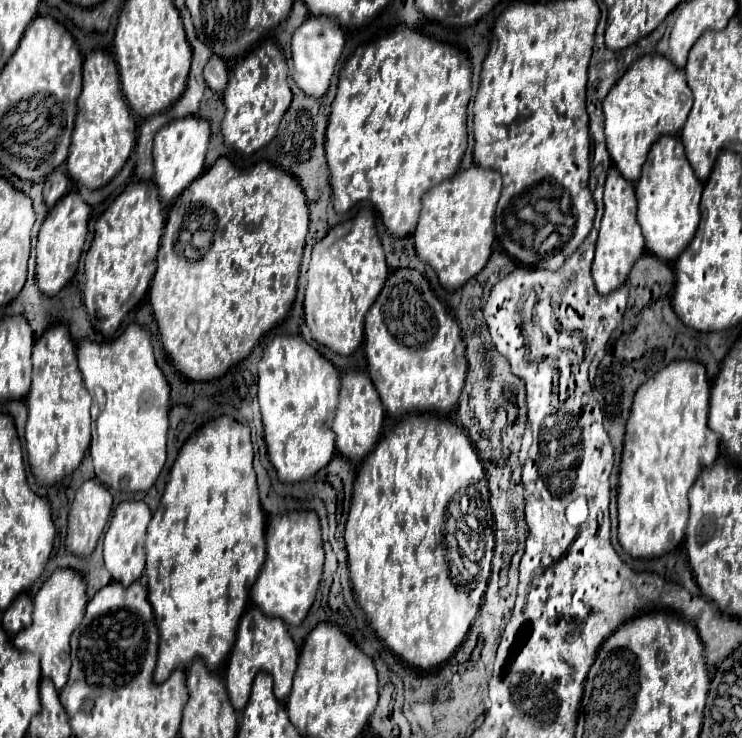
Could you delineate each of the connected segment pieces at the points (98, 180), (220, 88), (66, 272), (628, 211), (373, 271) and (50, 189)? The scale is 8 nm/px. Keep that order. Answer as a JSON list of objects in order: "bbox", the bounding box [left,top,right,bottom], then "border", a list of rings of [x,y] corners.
[{"bbox":[66,50,136,190],"border":[[[100,50],[88,54],[84,60],[82,76],[84,86],[78,98],[78,114],[70,156],[66,160],[66,172],[70,180],[90,190],[100,190],[124,168],[136,142],[136,122],[130,116],[130,108],[122,96],[116,64],[108,54]]]},{"bbox":[204,56,228,94],"border":[[[212,56],[204,68],[204,80],[212,92],[222,94],[228,84],[228,68],[224,60],[220,60],[218,56]]]},{"bbox":[36,192,90,294],"border":[[[70,192],[64,200],[60,200],[56,208],[52,208],[52,212],[48,212],[36,244],[36,282],[42,294],[58,294],[76,274],[88,232],[88,216],[90,206],[82,200],[78,192]]]},{"bbox":[592,168,646,296],"border":[[[612,168],[612,172],[608,172],[608,180],[604,186],[604,218],[602,218],[600,236],[596,242],[596,258],[592,264],[592,278],[594,278],[596,290],[602,296],[608,296],[616,288],[620,288],[626,282],[634,262],[644,254],[644,250],[646,250],[644,236],[636,220],[634,186],[616,168]]]},{"bbox":[304,210,388,356],"border":[[[368,210],[360,212],[354,220],[330,228],[330,232],[314,244],[308,268],[304,320],[312,338],[340,356],[350,356],[364,338],[364,314],[374,304],[386,278],[388,264],[374,228],[374,218]]]},{"bbox":[44,168,68,208],"border":[[[58,168],[56,172],[52,172],[52,176],[48,176],[46,184],[44,184],[44,202],[48,208],[56,206],[56,202],[66,196],[68,192],[68,176],[64,172],[64,168]]]}]

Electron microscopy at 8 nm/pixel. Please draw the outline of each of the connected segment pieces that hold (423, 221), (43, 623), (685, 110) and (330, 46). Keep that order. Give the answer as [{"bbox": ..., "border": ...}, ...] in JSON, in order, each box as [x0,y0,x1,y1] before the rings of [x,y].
[{"bbox":[414,166,502,290],"border":[[[472,166],[430,188],[424,196],[420,222],[414,232],[416,254],[434,268],[446,290],[462,288],[488,262],[494,246],[494,208],[502,190],[498,172]]]},{"bbox":[14,570,86,690],"border":[[[56,570],[44,586],[38,590],[34,598],[34,622],[30,628],[24,628],[14,636],[14,644],[18,650],[34,652],[40,656],[42,662],[42,676],[50,678],[56,690],[62,690],[68,672],[70,672],[70,636],[76,630],[76,626],[82,622],[84,610],[86,610],[86,582],[80,574],[72,570]]]},{"bbox":[604,54,694,182],"border":[[[648,54],[636,60],[636,64],[632,64],[632,68],[624,74],[624,80],[612,88],[604,100],[606,142],[614,166],[630,182],[640,180],[648,152],[660,136],[680,134],[690,114],[692,102],[694,98],[686,84],[684,72],[660,54]]]},{"bbox":[292,16,344,98],"border":[[[310,16],[294,32],[292,36],[292,62],[294,62],[292,78],[306,96],[322,98],[328,92],[336,62],[342,54],[342,48],[344,48],[344,32],[338,24],[332,24],[332,20],[320,20],[320,18]]]}]

